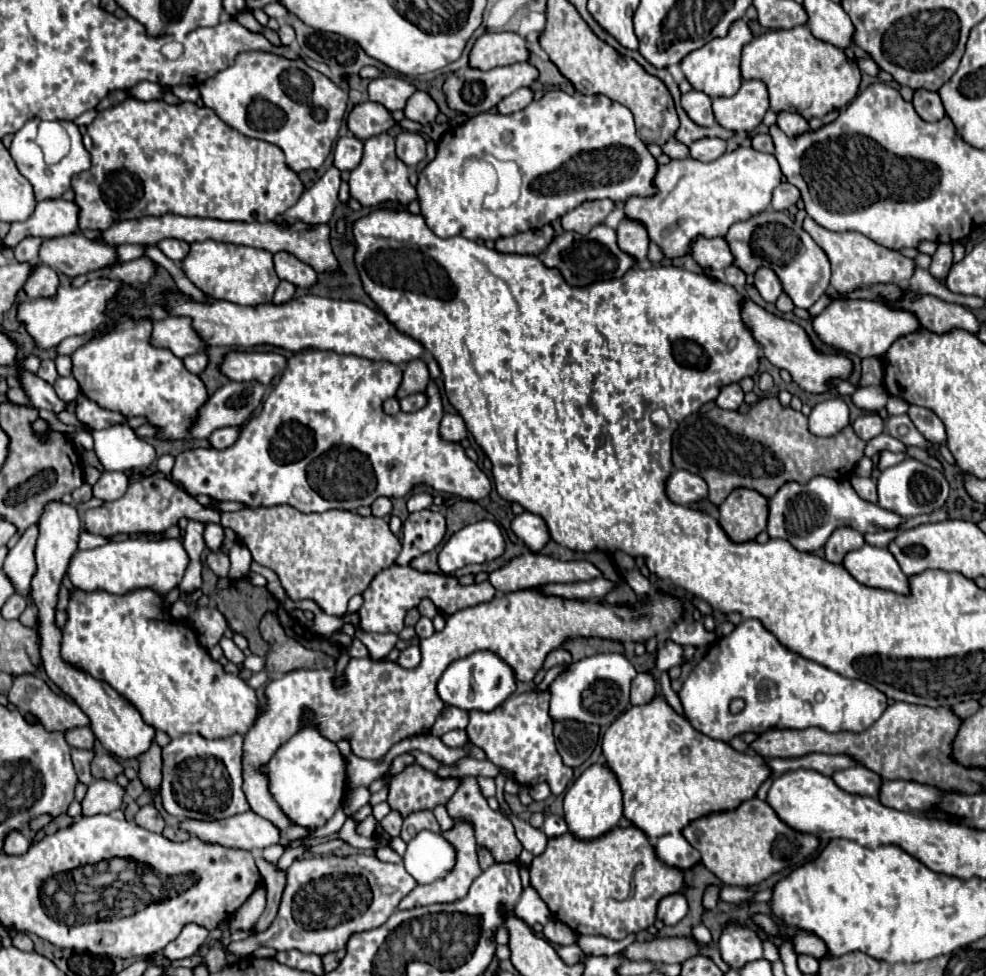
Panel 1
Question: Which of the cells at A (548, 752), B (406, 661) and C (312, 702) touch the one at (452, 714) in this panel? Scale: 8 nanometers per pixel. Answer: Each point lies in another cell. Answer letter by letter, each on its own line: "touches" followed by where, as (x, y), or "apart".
A: touches (468, 721)
B: apart
C: touches (436, 718)

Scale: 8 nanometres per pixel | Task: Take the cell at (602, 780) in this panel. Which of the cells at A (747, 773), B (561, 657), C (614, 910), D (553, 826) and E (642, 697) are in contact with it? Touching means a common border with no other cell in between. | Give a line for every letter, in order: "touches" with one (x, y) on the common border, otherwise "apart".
A: touches (618, 784)
B: apart
C: touches (595, 836)
D: touches (566, 823)
E: apart

